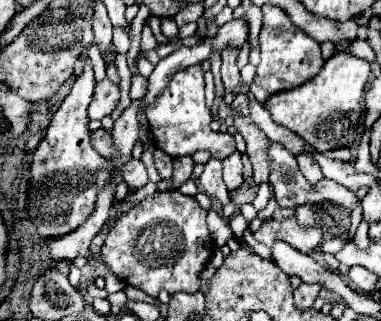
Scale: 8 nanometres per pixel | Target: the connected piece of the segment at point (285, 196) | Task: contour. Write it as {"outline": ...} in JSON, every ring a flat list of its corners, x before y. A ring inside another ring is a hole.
{"outline":[[271,143,269,157,271,157,271,177,269,177,269,181,275,187,275,201,277,201,279,207,295,209,295,207,299,207,299,205,303,205,308,201,321,203,323,199,329,199,329,201,345,205,347,209,355,209,355,205,357,205,357,195,355,193,343,189,343,185,339,185,335,181,329,181,329,179,323,179,321,183,314,187,309,185,307,179,301,175,299,167,297,167,297,159,285,147,281,147,279,143]]}

